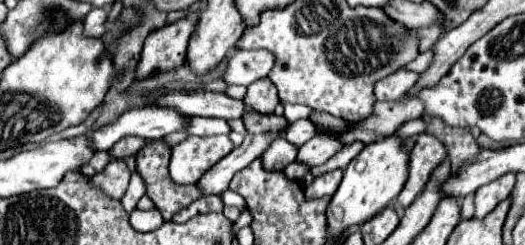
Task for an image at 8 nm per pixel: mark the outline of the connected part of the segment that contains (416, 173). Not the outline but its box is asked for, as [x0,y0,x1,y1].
[395,132,447,210]

